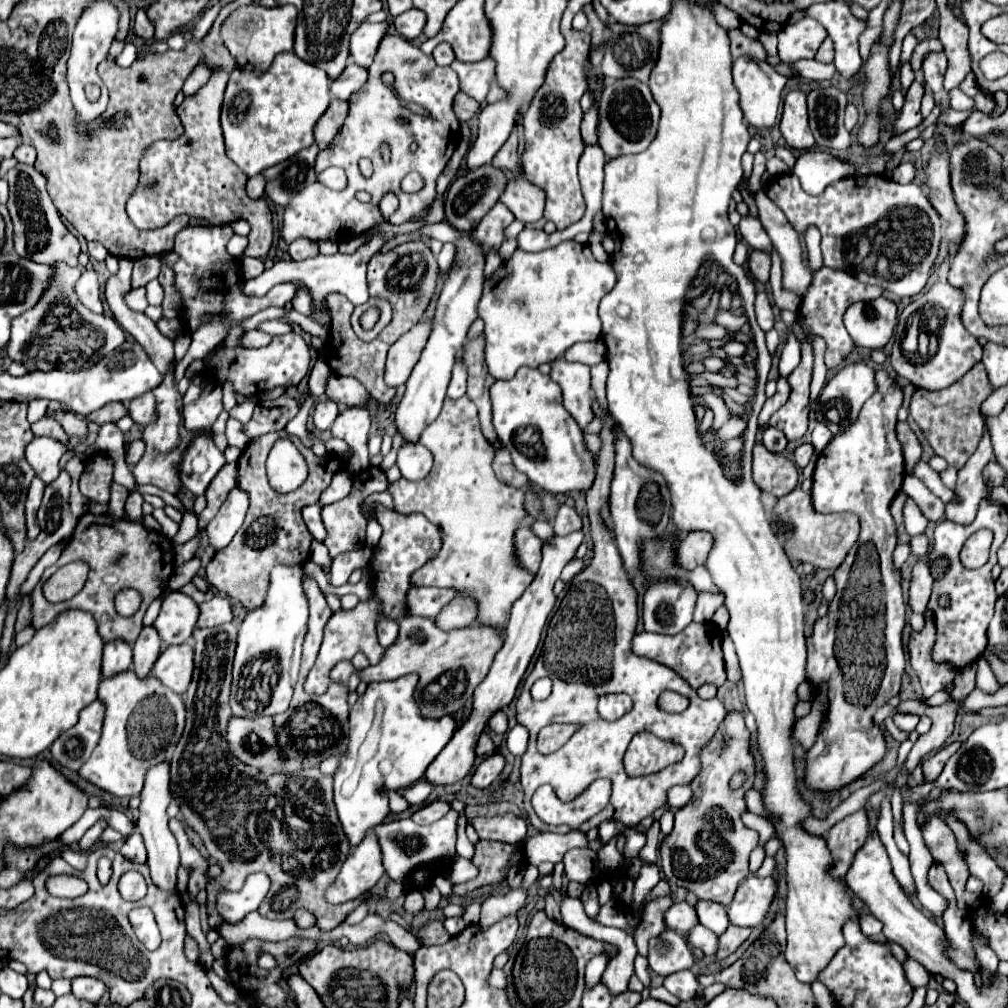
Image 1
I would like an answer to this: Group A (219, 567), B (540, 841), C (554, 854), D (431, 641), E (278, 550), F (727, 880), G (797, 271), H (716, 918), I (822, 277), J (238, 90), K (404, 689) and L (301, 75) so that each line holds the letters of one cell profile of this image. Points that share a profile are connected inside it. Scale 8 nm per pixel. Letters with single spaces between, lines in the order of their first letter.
A E
B C
D
F
G
H
I
J L
K

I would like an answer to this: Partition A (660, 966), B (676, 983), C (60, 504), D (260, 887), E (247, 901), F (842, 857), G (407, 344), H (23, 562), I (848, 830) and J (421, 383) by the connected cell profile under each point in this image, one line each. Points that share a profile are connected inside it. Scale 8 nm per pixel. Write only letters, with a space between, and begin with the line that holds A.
A
B
C H
D E
F I
G
J

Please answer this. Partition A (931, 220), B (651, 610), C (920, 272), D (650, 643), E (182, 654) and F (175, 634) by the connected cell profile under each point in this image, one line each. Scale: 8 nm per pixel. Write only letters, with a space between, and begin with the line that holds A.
A C
B
D
E
F

